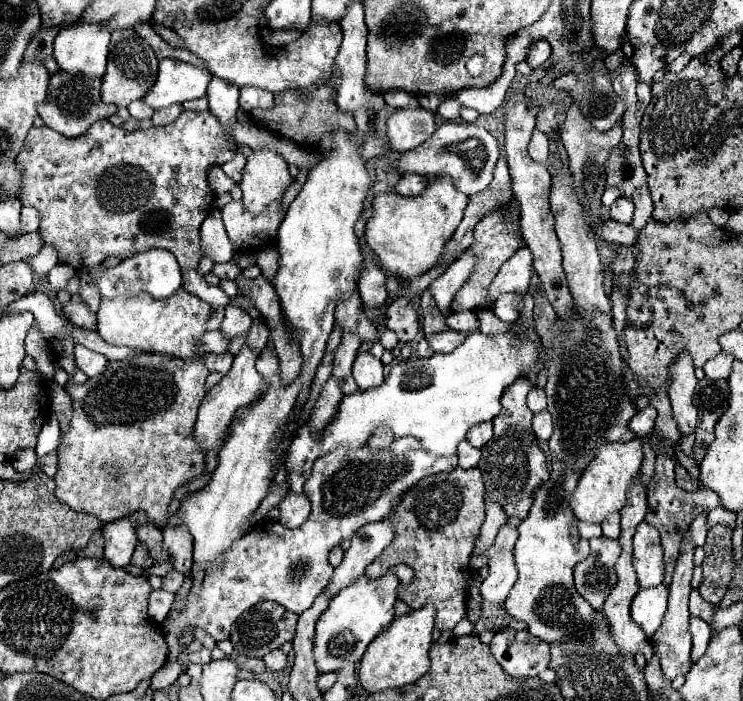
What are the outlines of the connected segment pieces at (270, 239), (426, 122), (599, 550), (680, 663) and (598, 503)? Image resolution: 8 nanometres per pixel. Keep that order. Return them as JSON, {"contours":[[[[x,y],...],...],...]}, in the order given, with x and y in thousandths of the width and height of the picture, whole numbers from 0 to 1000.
{"contours":[[[[380,284],[347,307],[331,301],[326,287],[310,287],[304,295],[299,295],[299,312],[315,358],[342,361],[369,350],[374,324],[382,312]]],[[[568,153],[563,155],[536,155],[522,170],[522,207],[533,218],[546,218],[560,213],[587,187],[584,161]]],[[[805,766],[794,769],[794,792],[773,809],[775,843],[799,866],[810,869],[813,854],[829,835],[826,803],[834,792],[834,775],[829,769]]],[[[923,757],[921,763],[921,780],[918,780],[918,792],[910,803],[910,815],[907,815],[907,823],[904,823],[904,832],[902,832],[902,854],[899,854],[899,869],[896,869],[896,877],[894,877],[894,886],[888,892],[888,897],[880,903],[880,909],[875,912],[878,917],[878,926],[880,932],[886,934],[888,940],[888,949],[891,949],[891,957],[894,963],[904,971],[910,969],[921,951],[926,949],[929,943],[929,926],[931,926],[931,906],[926,903],[929,900],[929,877],[926,877],[926,849],[929,849],[929,826],[931,826],[931,812],[934,812],[934,803],[931,803],[931,795],[934,795],[934,786],[929,780],[929,757]]],[[[851,626],[845,632],[810,632],[799,646],[797,658],[786,669],[773,703],[767,706],[767,726],[781,743],[810,746],[821,732],[832,732],[843,720],[843,698],[851,689],[851,678],[861,672],[864,663],[864,626]]]]}

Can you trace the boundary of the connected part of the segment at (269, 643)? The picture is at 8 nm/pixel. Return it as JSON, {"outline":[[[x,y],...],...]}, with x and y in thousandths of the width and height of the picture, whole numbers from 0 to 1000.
{"outline":[[[355,857],[355,860],[345,863],[339,872],[334,872],[334,874],[326,877],[326,883],[312,894],[310,914],[312,914],[312,920],[315,920],[315,926],[320,932],[350,940],[358,932],[363,932],[366,926],[377,926],[385,914],[390,914],[396,909],[396,903],[398,903],[398,886],[401,886],[401,877],[385,872],[377,860]]]}

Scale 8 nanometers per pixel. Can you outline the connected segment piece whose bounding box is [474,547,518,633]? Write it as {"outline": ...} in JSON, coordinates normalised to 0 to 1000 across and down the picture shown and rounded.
{"outline":[[[659,780],[657,783],[657,809],[659,809],[659,817],[657,817],[657,826],[649,829],[646,835],[646,849],[649,849],[649,863],[646,863],[646,880],[643,880],[643,889],[641,889],[641,903],[649,903],[654,897],[659,897],[657,892],[657,883],[659,883],[659,874],[668,863],[676,866],[678,854],[684,852],[686,840],[692,837],[694,832],[694,806],[692,806],[692,792],[689,786],[678,786],[678,783],[668,783],[668,780]]]}

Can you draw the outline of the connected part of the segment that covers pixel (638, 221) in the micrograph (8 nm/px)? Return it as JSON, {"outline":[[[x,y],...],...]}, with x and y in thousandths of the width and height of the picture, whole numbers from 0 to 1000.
{"outline":[[[856,272],[856,278],[851,278],[851,287],[856,292],[851,324],[864,330],[869,315],[878,310],[878,284],[875,284],[875,275],[872,272]]]}

